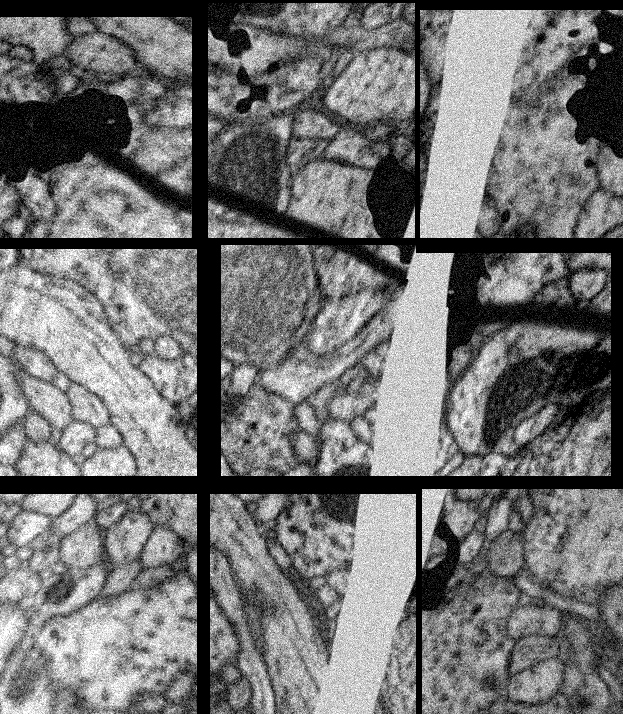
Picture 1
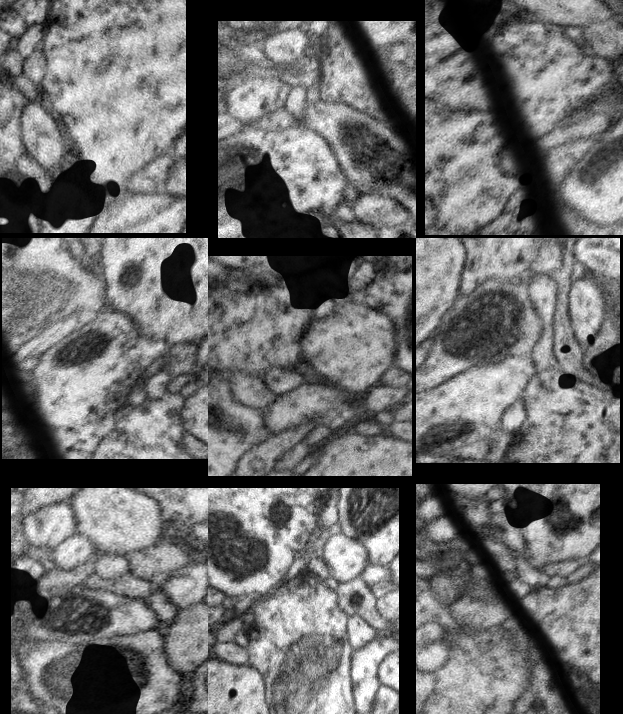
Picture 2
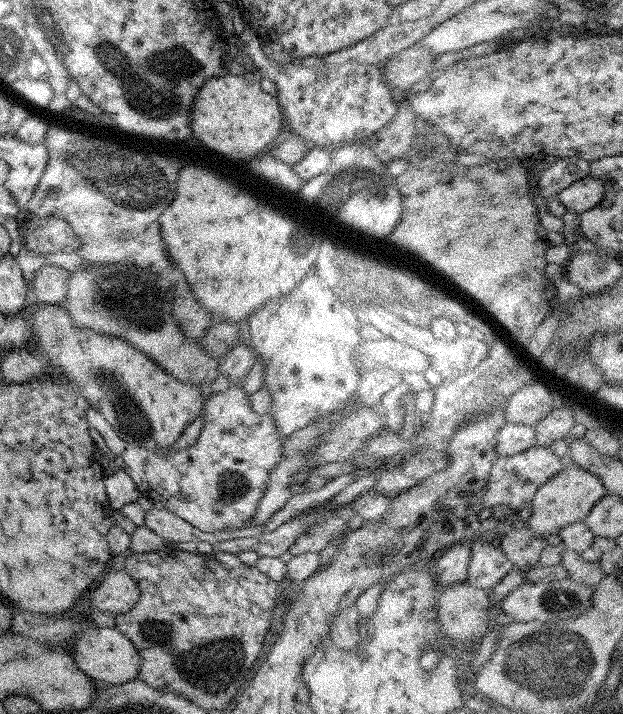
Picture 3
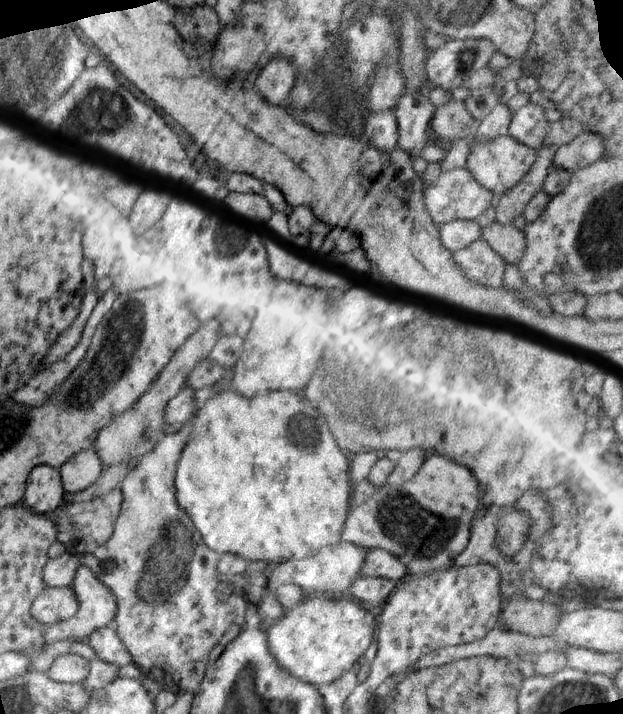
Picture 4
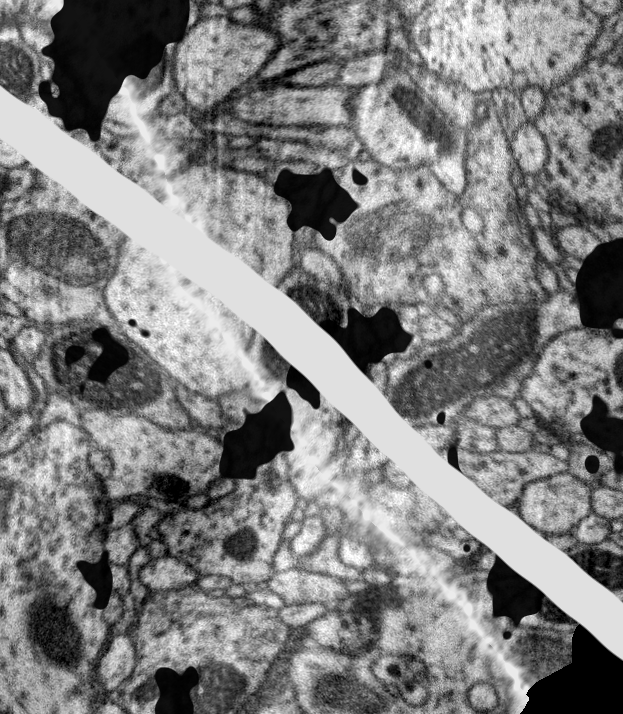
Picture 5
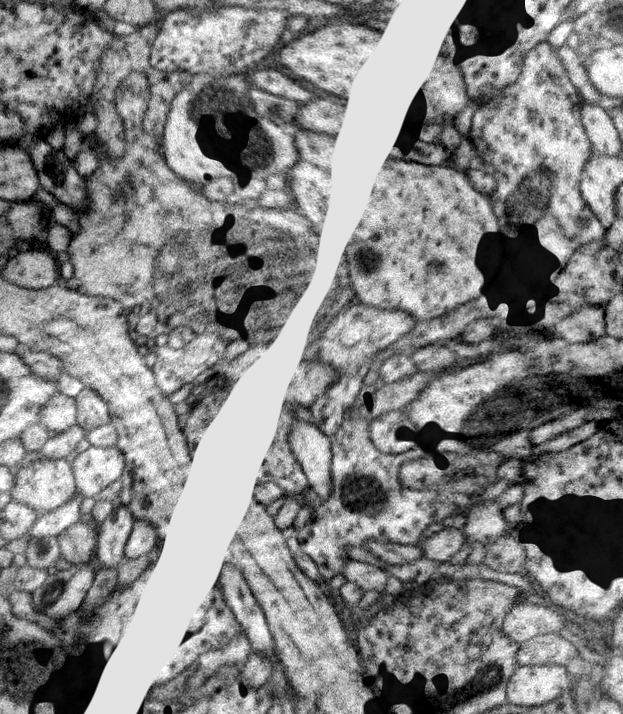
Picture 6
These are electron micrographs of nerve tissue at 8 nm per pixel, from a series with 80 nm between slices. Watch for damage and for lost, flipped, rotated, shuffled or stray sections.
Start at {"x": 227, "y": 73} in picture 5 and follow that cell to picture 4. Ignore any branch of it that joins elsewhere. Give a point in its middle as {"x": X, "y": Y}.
{"x": 317, "y": 640}

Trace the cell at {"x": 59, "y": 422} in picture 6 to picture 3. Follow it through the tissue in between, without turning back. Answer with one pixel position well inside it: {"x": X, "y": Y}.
{"x": 555, "y": 426}

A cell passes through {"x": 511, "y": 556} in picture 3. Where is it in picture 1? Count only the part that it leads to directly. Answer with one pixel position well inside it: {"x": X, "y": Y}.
{"x": 83, "y": 549}

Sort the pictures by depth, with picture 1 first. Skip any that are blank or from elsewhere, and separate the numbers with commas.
1, 6, 4, 3, 2, 5

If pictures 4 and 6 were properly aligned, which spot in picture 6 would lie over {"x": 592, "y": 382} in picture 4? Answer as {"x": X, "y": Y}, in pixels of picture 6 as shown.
{"x": 64, "y": 238}

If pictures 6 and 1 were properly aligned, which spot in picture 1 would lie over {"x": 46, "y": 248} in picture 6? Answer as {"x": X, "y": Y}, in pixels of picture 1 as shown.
{"x": 0, "y": 232}

